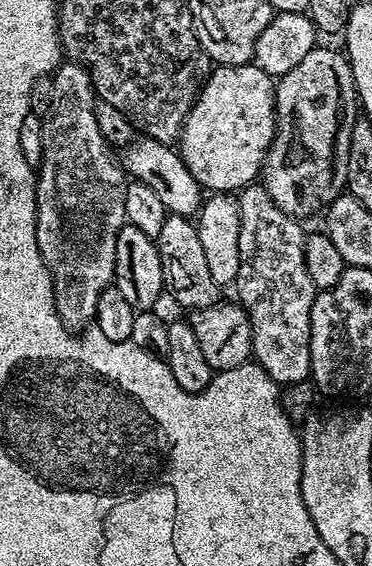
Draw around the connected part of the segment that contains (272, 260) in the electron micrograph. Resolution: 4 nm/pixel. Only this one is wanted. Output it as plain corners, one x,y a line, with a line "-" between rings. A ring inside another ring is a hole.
252,182
246,188
240,188
237,199
241,210
241,238
239,239
239,265
237,266
237,278
233,285
233,291
239,295
236,296
238,303
242,304
243,309
249,314
251,354
254,363
259,364
265,370
265,374
269,374
269,378
273,378
275,383
280,386
299,383
308,379
311,375
311,311
313,310
313,302
317,291
313,286
313,278
309,278
309,270
305,270
305,250
303,249
305,228
299,225
302,223
296,217
285,214
285,210
281,210
277,206
277,202
273,202
273,198
269,198
269,190
265,190
265,186
261,182

